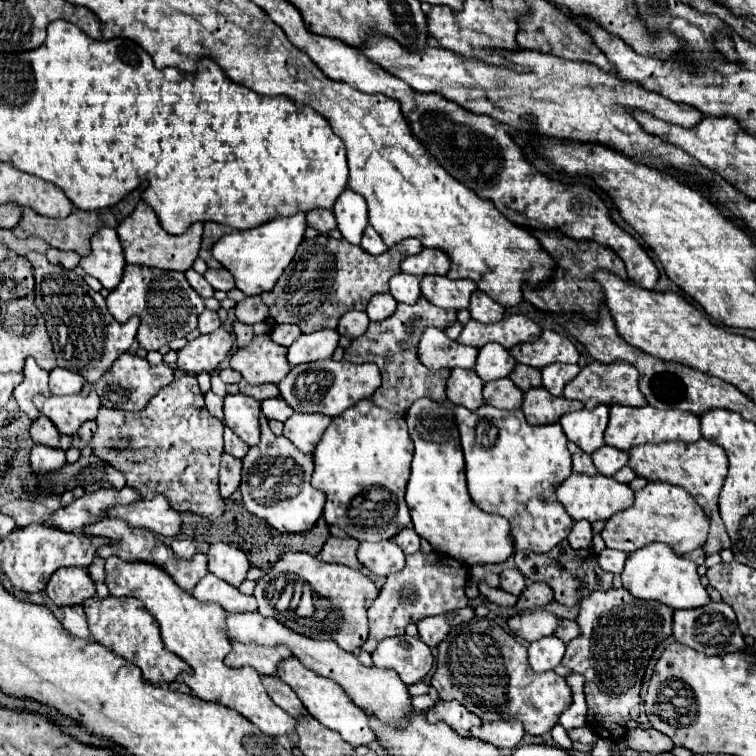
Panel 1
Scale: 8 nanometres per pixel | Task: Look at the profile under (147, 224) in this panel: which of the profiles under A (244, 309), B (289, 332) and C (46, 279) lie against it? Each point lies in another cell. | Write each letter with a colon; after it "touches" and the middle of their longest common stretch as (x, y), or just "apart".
A: apart
B: apart
C: apart

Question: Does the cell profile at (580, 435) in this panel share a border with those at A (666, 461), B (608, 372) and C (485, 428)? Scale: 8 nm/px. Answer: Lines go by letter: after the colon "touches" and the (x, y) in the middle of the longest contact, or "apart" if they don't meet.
A: apart
B: touches (596, 406)
C: touches (563, 430)

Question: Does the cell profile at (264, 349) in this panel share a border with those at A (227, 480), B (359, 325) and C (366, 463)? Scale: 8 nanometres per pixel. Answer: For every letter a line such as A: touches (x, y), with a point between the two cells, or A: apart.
A: apart
B: apart
C: apart

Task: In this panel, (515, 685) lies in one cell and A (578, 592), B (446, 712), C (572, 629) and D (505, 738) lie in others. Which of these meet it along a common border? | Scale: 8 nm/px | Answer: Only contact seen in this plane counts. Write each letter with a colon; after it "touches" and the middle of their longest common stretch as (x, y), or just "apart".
A: apart
B: touches (462, 705)
C: apart
D: touches (507, 720)

